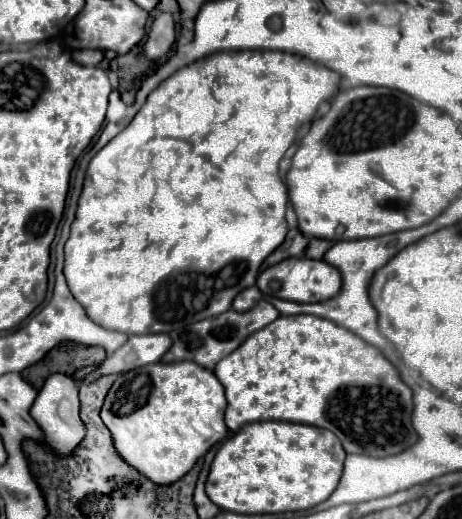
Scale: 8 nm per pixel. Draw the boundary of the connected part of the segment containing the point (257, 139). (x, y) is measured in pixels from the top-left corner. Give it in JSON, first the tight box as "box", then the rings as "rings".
{"box":[65,51,341,335],"rings":[[[225,51],[225,55],[209,55],[201,63],[189,63],[181,71],[175,71],[165,79],[145,101],[133,121],[111,139],[89,163],[83,193],[79,197],[79,207],[75,221],[71,225],[71,235],[65,243],[65,279],[73,297],[85,307],[87,315],[101,327],[111,331],[121,331],[127,335],[137,333],[171,333],[177,327],[197,323],[197,319],[209,319],[213,315],[231,309],[231,303],[239,291],[255,285],[261,263],[285,241],[289,231],[285,221],[285,211],[289,203],[287,185],[279,173],[279,161],[287,149],[295,143],[297,129],[303,123],[313,121],[321,103],[331,101],[341,89],[341,77],[319,63],[305,59],[301,55],[285,51]]]}

